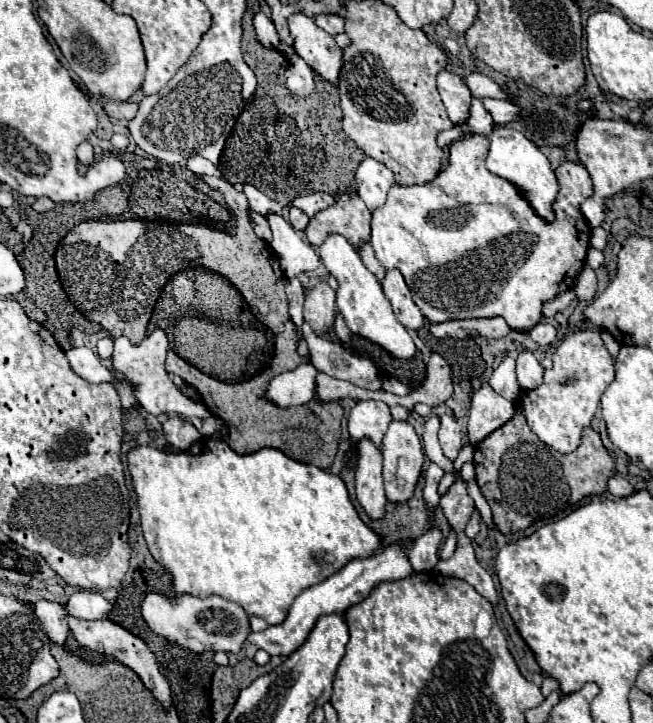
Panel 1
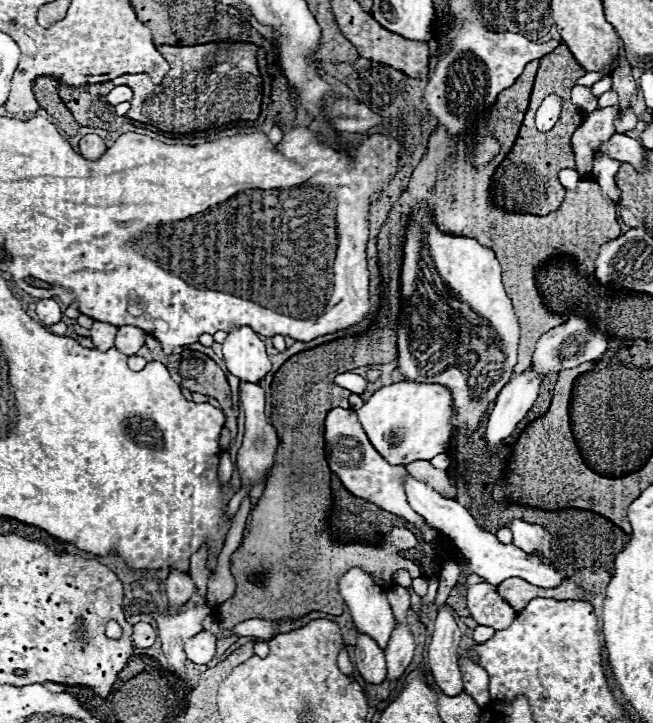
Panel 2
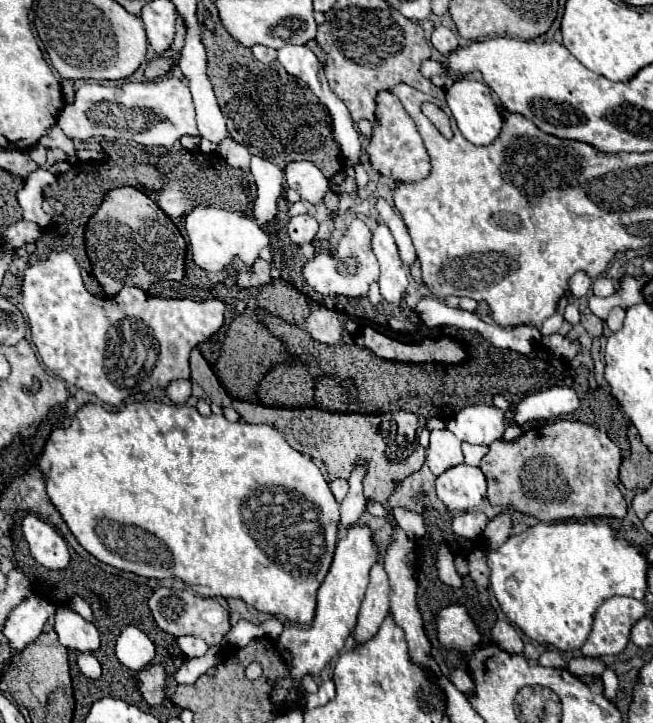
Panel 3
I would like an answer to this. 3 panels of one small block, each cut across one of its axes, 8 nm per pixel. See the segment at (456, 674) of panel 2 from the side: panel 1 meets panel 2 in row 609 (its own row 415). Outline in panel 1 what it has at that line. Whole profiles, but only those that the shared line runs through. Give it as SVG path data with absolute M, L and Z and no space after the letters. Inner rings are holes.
M448 414L440 416L442 424L440 424L440 432L438 432L438 440L442 446L442 452L446 458L456 460L460 448L462 448L462 434L460 434L460 426L456 424L456 420Z

